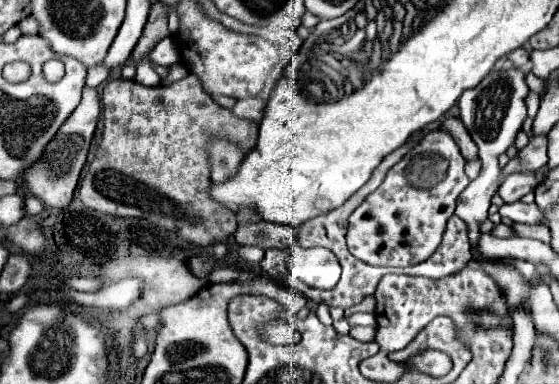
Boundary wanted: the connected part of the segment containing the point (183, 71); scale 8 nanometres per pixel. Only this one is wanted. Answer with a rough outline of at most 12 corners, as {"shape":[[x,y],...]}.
{"shape":[[184,64],[170,66],[170,74],[162,79],[162,84],[186,78],[190,72]]}

